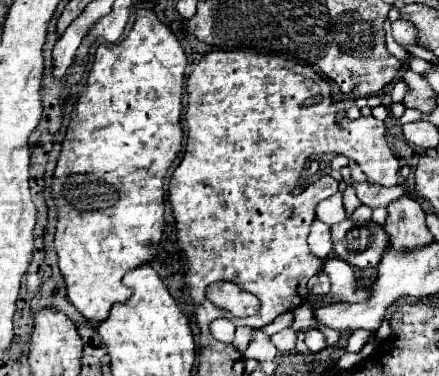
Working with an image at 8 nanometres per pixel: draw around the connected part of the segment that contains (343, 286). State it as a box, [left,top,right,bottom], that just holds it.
[315,258,371,308]

